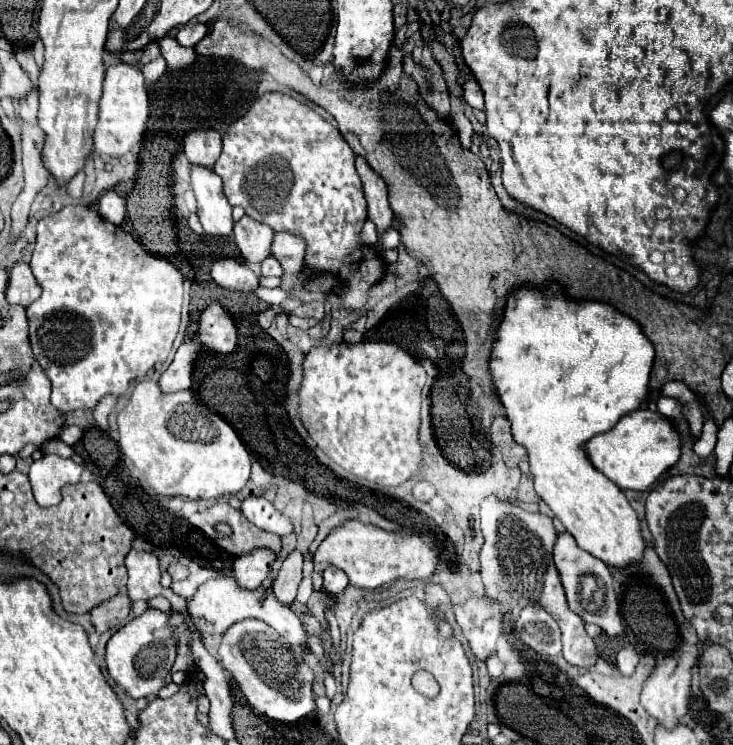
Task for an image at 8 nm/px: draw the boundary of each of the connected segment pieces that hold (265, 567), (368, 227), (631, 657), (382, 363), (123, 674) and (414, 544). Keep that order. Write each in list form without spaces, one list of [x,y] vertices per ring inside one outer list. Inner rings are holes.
[[[255,548],[247,554],[237,556],[233,562],[237,582],[247,590],[259,588],[267,580],[275,558],[277,554],[269,548]]]
[[[371,220],[365,222],[363,230],[361,230],[361,236],[359,236],[359,242],[363,246],[373,246],[377,242],[377,232],[375,232],[375,224],[371,224]]]
[[[627,646],[627,648],[621,648],[617,652],[617,668],[621,670],[621,674],[625,676],[631,676],[635,672],[635,666],[639,662],[639,654],[633,646]]]
[[[337,342],[333,346],[317,346],[303,362],[305,374],[301,384],[301,420],[319,448],[323,448],[341,468],[371,482],[399,486],[419,474],[419,410],[423,408],[423,384],[427,384],[425,370],[439,372],[429,358],[424,359],[422,365],[399,346],[387,342]]]
[[[147,608],[141,616],[133,618],[127,626],[117,630],[107,642],[107,668],[111,678],[133,698],[153,698],[163,686],[177,656],[177,640],[169,626],[167,614]]]
[[[351,520],[329,532],[329,536],[315,551],[313,560],[341,568],[347,574],[351,586],[365,590],[375,590],[399,578],[431,578],[439,564],[437,552],[431,546],[427,546],[419,536],[387,532],[373,524],[363,524],[361,520]]]

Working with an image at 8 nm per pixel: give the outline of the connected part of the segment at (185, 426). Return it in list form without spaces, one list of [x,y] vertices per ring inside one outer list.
[[[152,379],[137,381],[132,385],[133,394],[129,404],[117,414],[117,424],[121,432],[119,448],[133,462],[135,468],[145,472],[149,486],[157,494],[185,496],[189,500],[217,500],[223,496],[233,496],[245,488],[253,456],[247,452],[245,444],[225,418],[221,418],[219,414],[209,410],[203,402],[199,402],[191,390],[161,394],[159,384]]]

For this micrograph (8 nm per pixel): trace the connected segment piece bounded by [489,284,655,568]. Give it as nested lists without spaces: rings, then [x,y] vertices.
[[[551,284],[543,292],[537,292],[537,288],[513,292],[495,330],[495,338],[489,364],[491,376],[505,414],[511,418],[515,442],[527,448],[535,476],[535,492],[563,522],[579,548],[613,568],[639,564],[645,550],[639,518],[625,494],[595,470],[583,452],[585,440],[613,428],[623,414],[639,408],[639,398],[647,396],[647,376],[651,376],[651,360],[655,354],[643,332],[639,332],[639,324],[603,302],[573,302],[561,286]]]

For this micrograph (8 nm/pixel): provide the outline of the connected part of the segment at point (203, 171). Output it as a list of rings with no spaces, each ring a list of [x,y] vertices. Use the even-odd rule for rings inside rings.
[[[191,166],[191,180],[203,230],[209,236],[229,236],[233,232],[233,208],[223,194],[221,178],[207,168]]]

